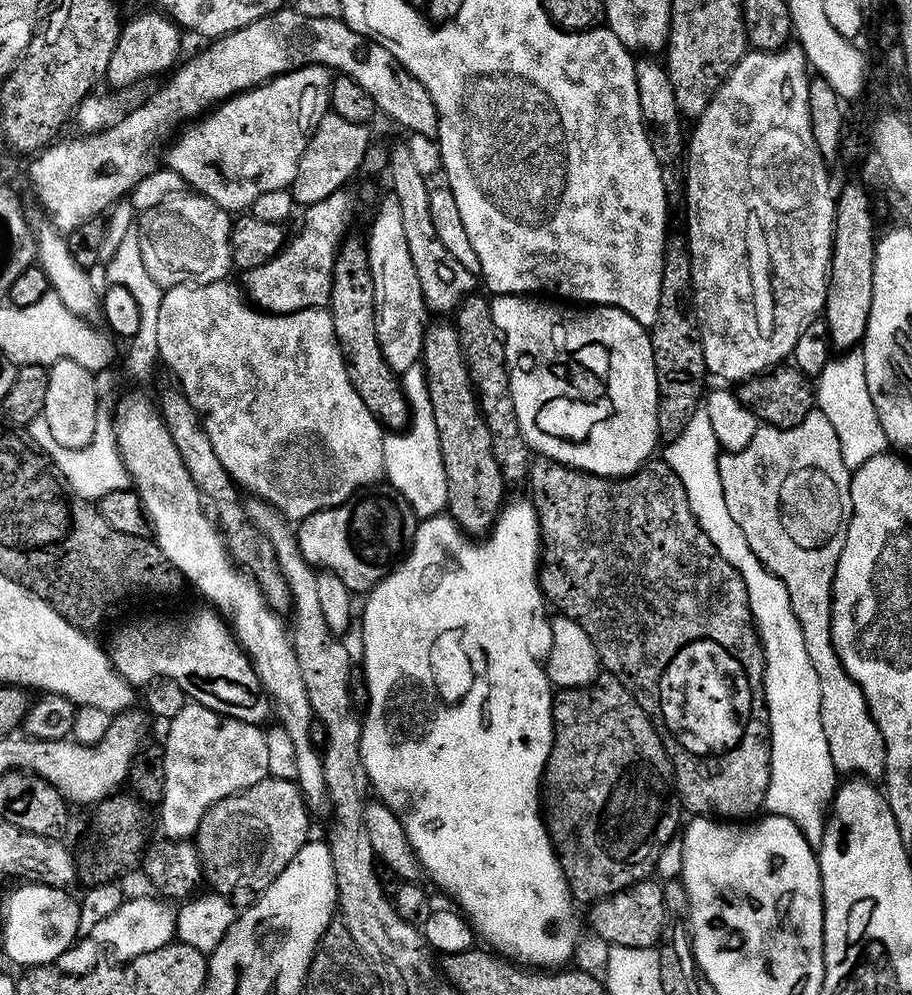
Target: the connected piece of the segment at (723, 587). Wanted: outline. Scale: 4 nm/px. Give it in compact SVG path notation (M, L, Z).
M536 458L531 461L528 470L527 487L532 487L530 499L536 508L536 513L540 519L540 546L542 549L542 559L540 562L540 588L544 592L544 599L549 605L556 607L557 613L569 616L594 642L596 654L600 658L603 671L615 676L626 690L632 692L632 696L642 706L642 710L652 720L652 725L656 728L666 724L662 716L662 702L660 702L660 690L656 694L656 680L660 678L660 670L664 664L670 660L672 652L684 652L686 648L694 644L708 644L712 648L710 656L720 650L726 656L730 656L744 674L750 674L754 690L764 690L764 647L760 645L760 635L756 633L756 623L752 621L752 611L750 602L746 594L746 582L742 582L742 574L718 554L714 542L698 526L694 514L690 510L690 502L686 498L686 486L682 486L682 478L674 474L674 470L663 459L653 458L639 468L630 476L623 478L613 478L610 476L595 476L589 472L583 472L577 468L571 468L565 464L560 464L556 460L547 458Z

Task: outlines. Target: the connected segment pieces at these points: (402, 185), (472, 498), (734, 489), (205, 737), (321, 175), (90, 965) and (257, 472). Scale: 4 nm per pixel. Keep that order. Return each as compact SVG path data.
M406 144L391 147L387 171L392 182L391 191L396 194L400 202L406 239L414 267L418 272L427 311L432 314L434 312L455 313L465 298L477 291L477 273L466 270L466 266L462 266L462 262L458 262L458 258L450 254L438 237L438 232L434 228L433 212L430 210L429 181L418 171Z
M432 322L427 325L422 363L430 402L434 406L434 424L438 426L438 442L446 470L447 515L469 536L483 537L495 524L505 503L506 481L494 458L490 430L480 413L480 403L476 400L476 391L468 373L455 323Z
M813 410L806 413L800 419L800 423L795 424L792 428L757 427L754 438L750 438L750 442L742 450L737 452L721 451L718 474L722 478L722 494L726 494L726 506L730 509L730 515L734 518L734 522L738 522L742 534L746 534L746 542L750 542L750 550L754 550L758 562L762 562L762 566L766 566L766 570L770 570L784 583L786 594L790 594L790 606L794 610L794 618L798 618L798 626L802 626L802 642L806 642L806 655L810 658L810 666L814 666L814 674L818 674L822 734L826 734L826 746L830 746L830 762L834 762L837 773L852 772L848 774L855 774L869 782L879 781L884 776L884 763L886 762L882 730L878 730L862 690L850 678L850 674L846 674L846 670L834 650L834 642L832 641L832 583L836 573L836 563L842 554L842 546L848 537L848 527L852 517L852 499L850 498L852 472L846 466L846 462L842 462L842 446L838 446L838 434L834 434L834 426L830 426L830 418L826 418L826 414L822 414L819 410Z
M186 702L182 708L178 711L178 714L174 715L172 719L167 721L168 737L165 738L164 744L162 743L162 755L164 757L164 793L160 799L158 805L158 811L160 811L160 828L165 837L170 840L188 840L195 837L198 826L202 822L202 818L210 810L210 806L214 806L222 798L227 796L233 796L238 794L242 790L246 790L250 786L254 786L258 782L269 779L270 772L268 772L268 763L271 762L272 756L268 753L268 740L264 737L264 728L255 724L247 724L241 720L235 720L229 716L220 716L214 710L210 710L206 706L195 702Z
M329 111L320 120L312 137L308 140L306 150L302 154L302 162L298 162L298 174L291 186L293 201L297 205L307 206L314 202L322 202L332 192L339 192L344 184L357 171L361 171L364 155L368 153L369 129L362 124L346 122L338 113Z
M136 896L125 899L114 914L108 915L104 921L98 922L94 930L83 933L71 948L67 948L56 961L55 967L68 976L85 976L101 963L104 952L113 956L113 961L127 962L146 954L150 950L158 950L162 946L173 943L176 936L176 915L173 905L163 899L151 900L148 896Z
M231 279L215 280L212 284L179 284L167 289L159 307L158 350L162 364L176 375L175 383L186 394L190 406L200 416L206 434L210 434L210 443L214 445L214 454L241 489L252 491L253 497L265 500L289 522L305 520L310 514L327 508L336 508L351 500L357 492L377 483L384 476L384 437L385 429L374 413L366 410L366 402L354 390L348 373L348 363L340 349L338 338L334 334L334 322L331 311L323 308L307 308L301 312L273 314L253 306L246 299L246 293L239 283L231 284Z

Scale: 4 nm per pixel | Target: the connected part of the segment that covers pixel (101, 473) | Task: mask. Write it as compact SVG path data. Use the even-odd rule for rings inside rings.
M98 414L95 418L94 438L85 448L79 449L68 448L62 446L62 442L57 442L54 434L50 434L50 426L46 426L42 418L31 420L26 425L26 432L30 439L52 459L57 473L81 499L92 502L114 490L129 489L132 481L120 454L117 423L112 418L104 418L103 415Z

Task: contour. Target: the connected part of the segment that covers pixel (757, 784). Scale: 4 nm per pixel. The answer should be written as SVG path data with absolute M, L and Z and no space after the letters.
M771 739L744 740L740 750L728 750L728 752L738 752L738 754L736 756L728 756L728 760L724 762L726 766L730 766L730 776L726 776L726 778L712 776L708 772L708 768L702 764L702 758L692 756L692 750L684 750L682 746L676 746L674 742L662 742L662 746L666 750L666 754L672 759L672 775L674 777L676 795L687 811L689 808L689 813L709 818L752 818L764 808L764 799L768 793L770 774L772 773Z

